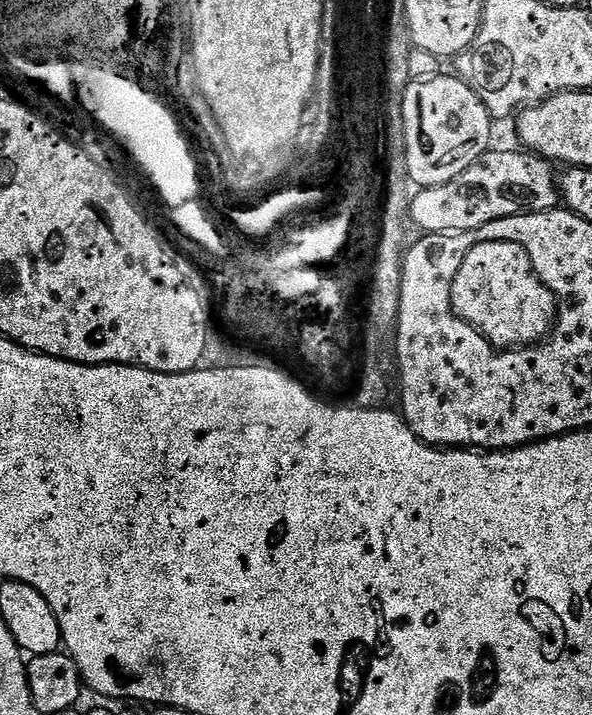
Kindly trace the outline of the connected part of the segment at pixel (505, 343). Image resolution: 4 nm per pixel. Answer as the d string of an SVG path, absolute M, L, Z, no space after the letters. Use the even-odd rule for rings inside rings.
M504 232L498 236L482 234L471 239L466 258L462 258L462 267L454 278L452 287L452 309L458 318L474 326L486 339L501 350L523 348L537 344L539 348L548 348L560 332L560 320L564 320L564 296L540 276L536 268L536 244L520 244L512 235Z

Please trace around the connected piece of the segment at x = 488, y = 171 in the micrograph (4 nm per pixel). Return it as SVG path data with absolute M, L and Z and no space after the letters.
M489 150L484 153L482 158L478 158L478 162L474 162L474 166L462 170L462 174L458 174L458 178L454 178L442 186L419 189L411 197L414 224L418 225L424 234L447 234L450 232L476 234L487 229L484 227L494 223L495 220L511 222L516 216L548 212L551 208L557 207L561 203L562 197L554 176L552 180L553 165L543 156L529 154L524 150L519 151L495 152L495 150Z

